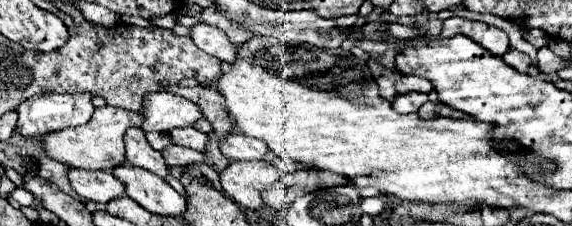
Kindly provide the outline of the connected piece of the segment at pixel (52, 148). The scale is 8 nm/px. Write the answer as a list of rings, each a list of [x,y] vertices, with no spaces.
[[[101,106],[95,110],[93,118],[75,128],[65,128],[63,132],[53,132],[51,136],[43,138],[43,146],[47,148],[49,156],[55,156],[55,160],[69,164],[71,168],[85,168],[85,170],[113,170],[117,166],[125,164],[125,142],[123,136],[129,128],[141,128],[143,124],[141,112],[113,108],[113,106]]]

